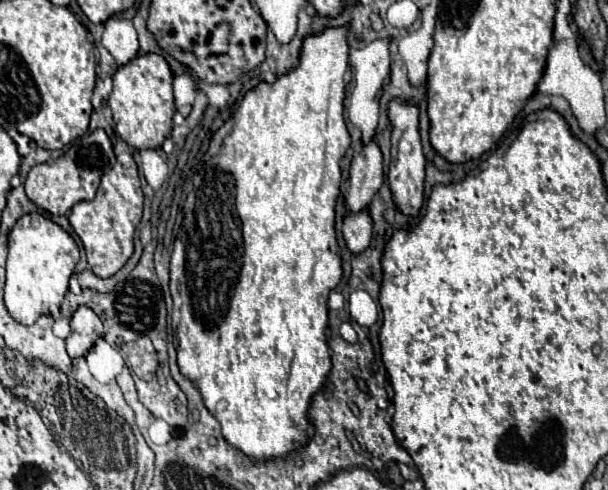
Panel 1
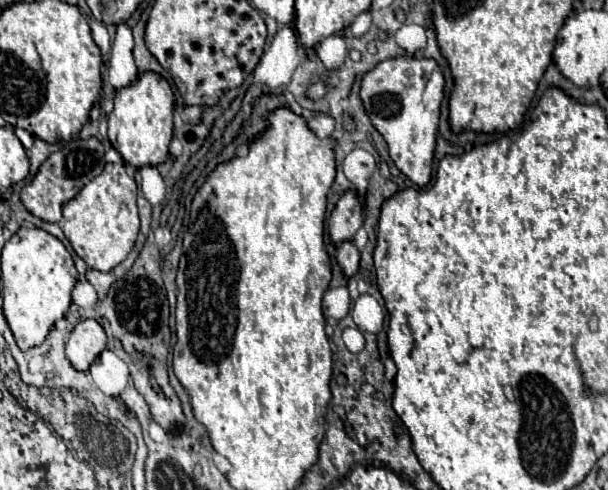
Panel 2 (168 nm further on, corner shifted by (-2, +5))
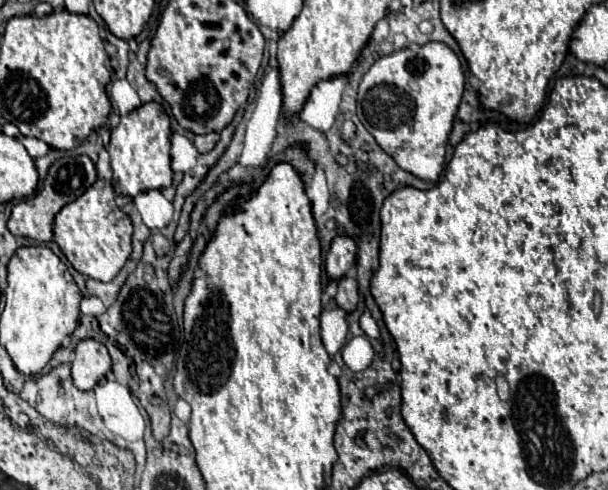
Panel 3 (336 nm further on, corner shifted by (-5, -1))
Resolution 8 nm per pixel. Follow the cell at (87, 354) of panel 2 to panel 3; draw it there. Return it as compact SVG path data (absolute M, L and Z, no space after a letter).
M94 339L80 341L76 347L76 357L72 361L74 385L80 391L90 391L108 371L110 371L108 349Z

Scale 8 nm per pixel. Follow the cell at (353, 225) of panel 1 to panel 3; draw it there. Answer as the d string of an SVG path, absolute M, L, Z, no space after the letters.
M340 279L338 281L338 293L336 293L336 303L344 313L352 313L358 303L358 285L354 279Z

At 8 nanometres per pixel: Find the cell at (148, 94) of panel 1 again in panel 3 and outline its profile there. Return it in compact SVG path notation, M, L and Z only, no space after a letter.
M144 103L120 119L120 123L112 129L112 139L108 145L112 163L112 187L116 193L124 197L136 197L142 191L170 187L170 135L170 119L158 103Z

